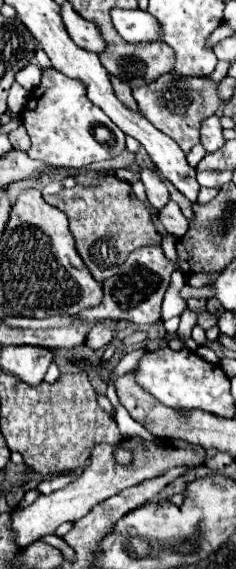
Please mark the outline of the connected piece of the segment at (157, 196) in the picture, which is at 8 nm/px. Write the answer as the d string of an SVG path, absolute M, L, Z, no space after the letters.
M142 169L140 171L140 177L142 177L142 183L146 187L146 197L148 197L150 205L156 211L160 211L170 201L170 195L168 195L166 185L162 183L160 175L156 171L150 171L150 169Z

